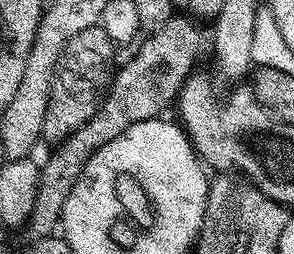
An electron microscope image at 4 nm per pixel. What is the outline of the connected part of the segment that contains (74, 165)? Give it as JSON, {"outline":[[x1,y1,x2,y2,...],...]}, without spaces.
{"outline":[[171,16,164,25,149,31,142,43,137,43,134,55,125,59,121,63,122,67,117,67,110,88,92,120,61,143,55,149,58,151,46,163,41,163,36,208,28,223,28,230,34,236,50,236,59,229,64,200,68,200,68,192,72,192,86,162,97,150,116,140,116,136,120,136,120,132,132,124,159,117,163,113,162,109,177,99,183,83,195,69,194,61,202,50,201,28,190,18,178,17]]}

